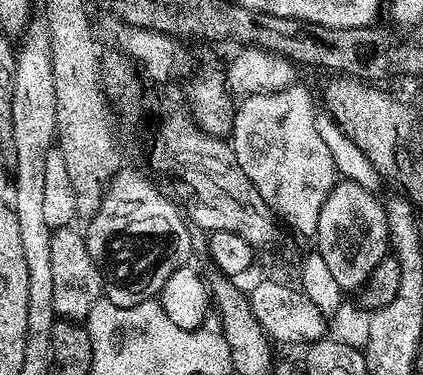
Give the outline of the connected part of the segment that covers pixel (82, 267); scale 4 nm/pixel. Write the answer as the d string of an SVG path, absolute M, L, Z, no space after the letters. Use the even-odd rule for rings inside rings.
M74 226L55 228L49 235L50 241L46 244L46 260L50 263L50 304L54 307L55 313L53 315L63 320L85 321L87 314L92 310L92 306L96 306L96 302L103 299L100 270L88 254L85 235L81 231L77 232Z

